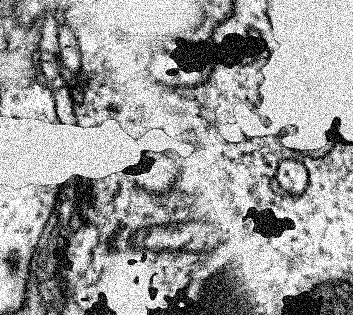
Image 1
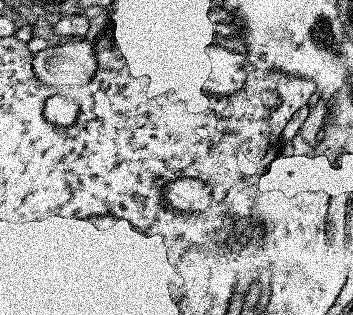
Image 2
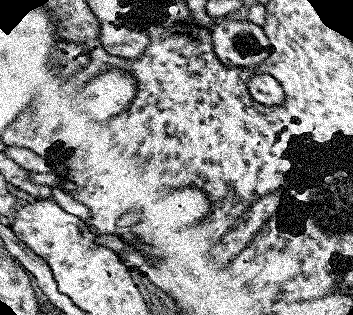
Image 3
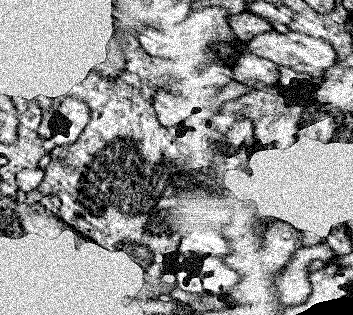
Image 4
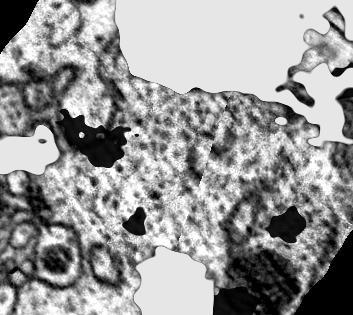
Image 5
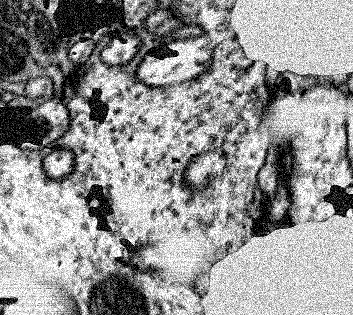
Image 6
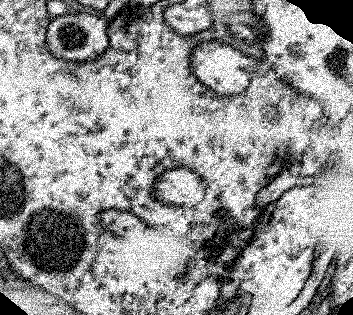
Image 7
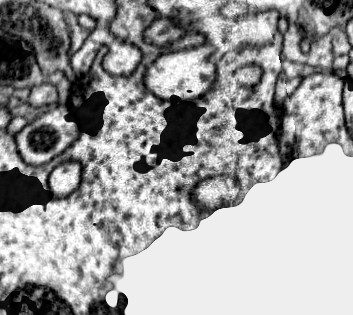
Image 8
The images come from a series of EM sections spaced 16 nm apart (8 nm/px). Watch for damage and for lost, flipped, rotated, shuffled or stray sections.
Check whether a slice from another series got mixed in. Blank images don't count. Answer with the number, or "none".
4

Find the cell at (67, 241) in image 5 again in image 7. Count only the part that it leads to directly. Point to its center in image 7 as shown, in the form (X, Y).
(77, 38)

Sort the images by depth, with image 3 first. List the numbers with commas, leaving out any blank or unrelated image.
3, 1, 7, 2, 8, 6, 5

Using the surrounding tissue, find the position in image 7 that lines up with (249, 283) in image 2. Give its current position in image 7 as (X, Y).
(228, 299)

